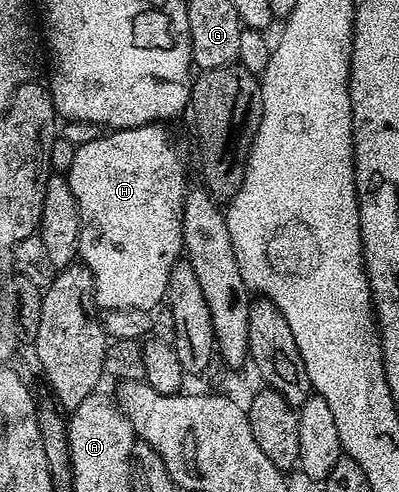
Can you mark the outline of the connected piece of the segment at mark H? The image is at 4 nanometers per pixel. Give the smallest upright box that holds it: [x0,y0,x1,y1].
[65,123,188,311]

